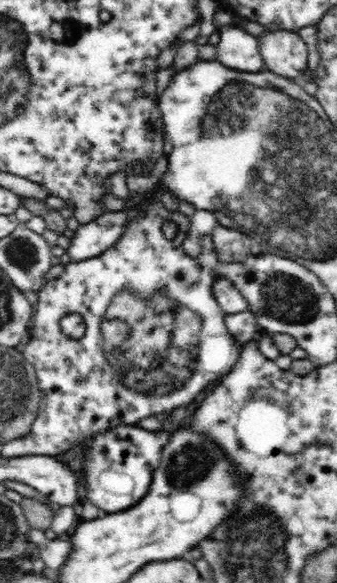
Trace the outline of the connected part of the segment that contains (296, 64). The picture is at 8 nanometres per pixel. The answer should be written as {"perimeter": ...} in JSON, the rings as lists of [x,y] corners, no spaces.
{"perimeter":[[[267,31],[258,39],[263,60],[260,71],[272,71],[279,77],[301,83],[307,67],[307,44],[297,31]]]}

